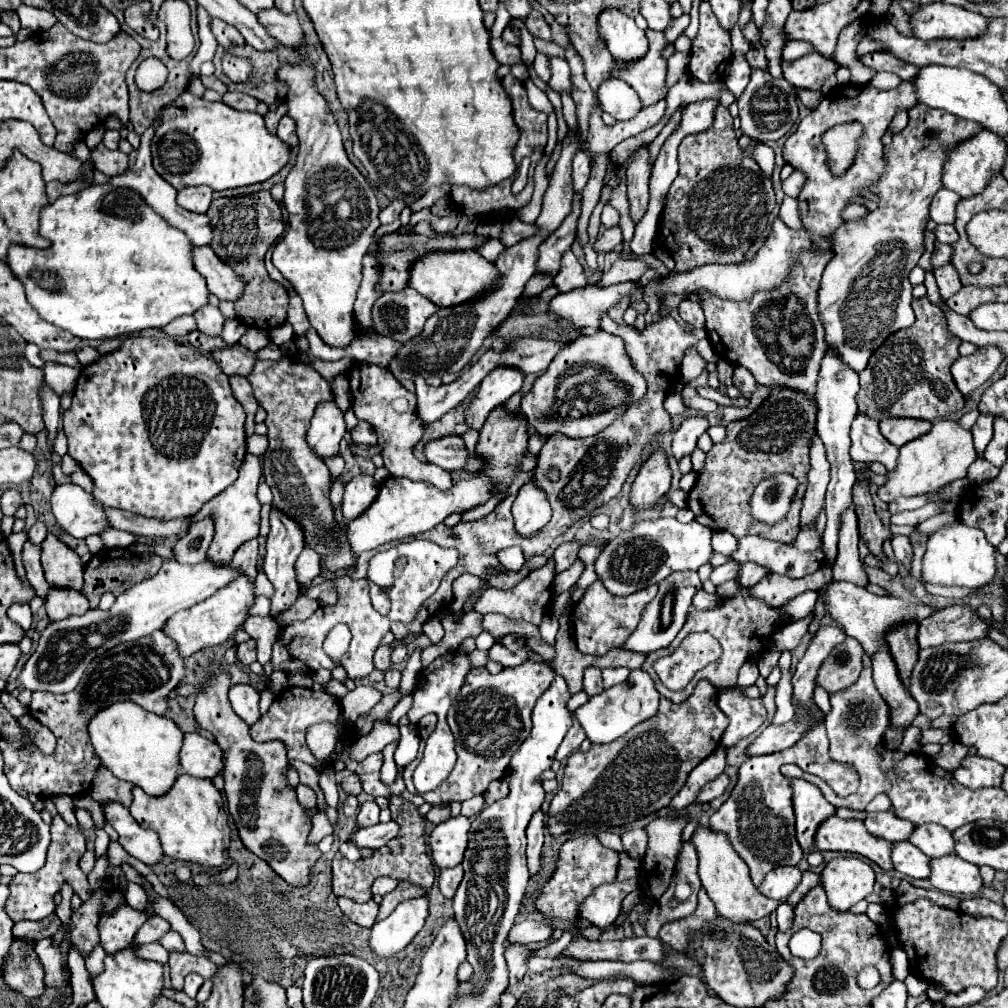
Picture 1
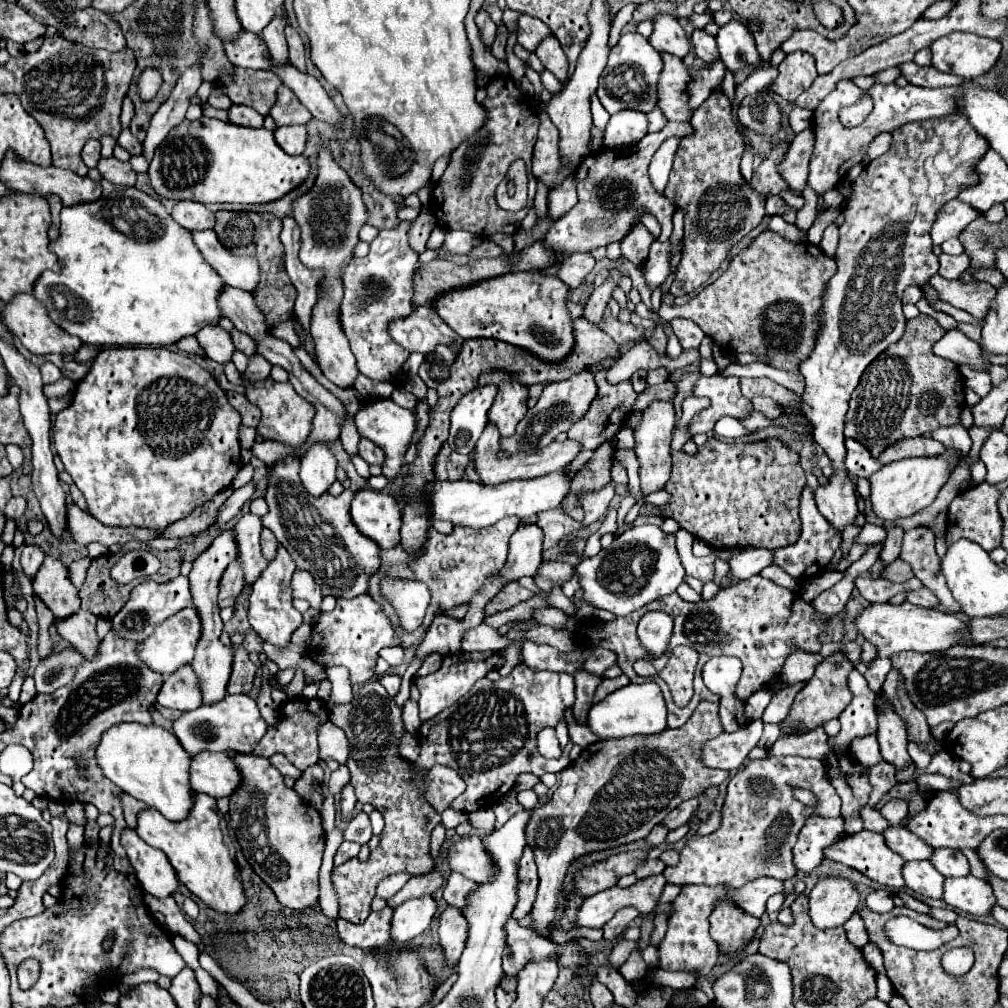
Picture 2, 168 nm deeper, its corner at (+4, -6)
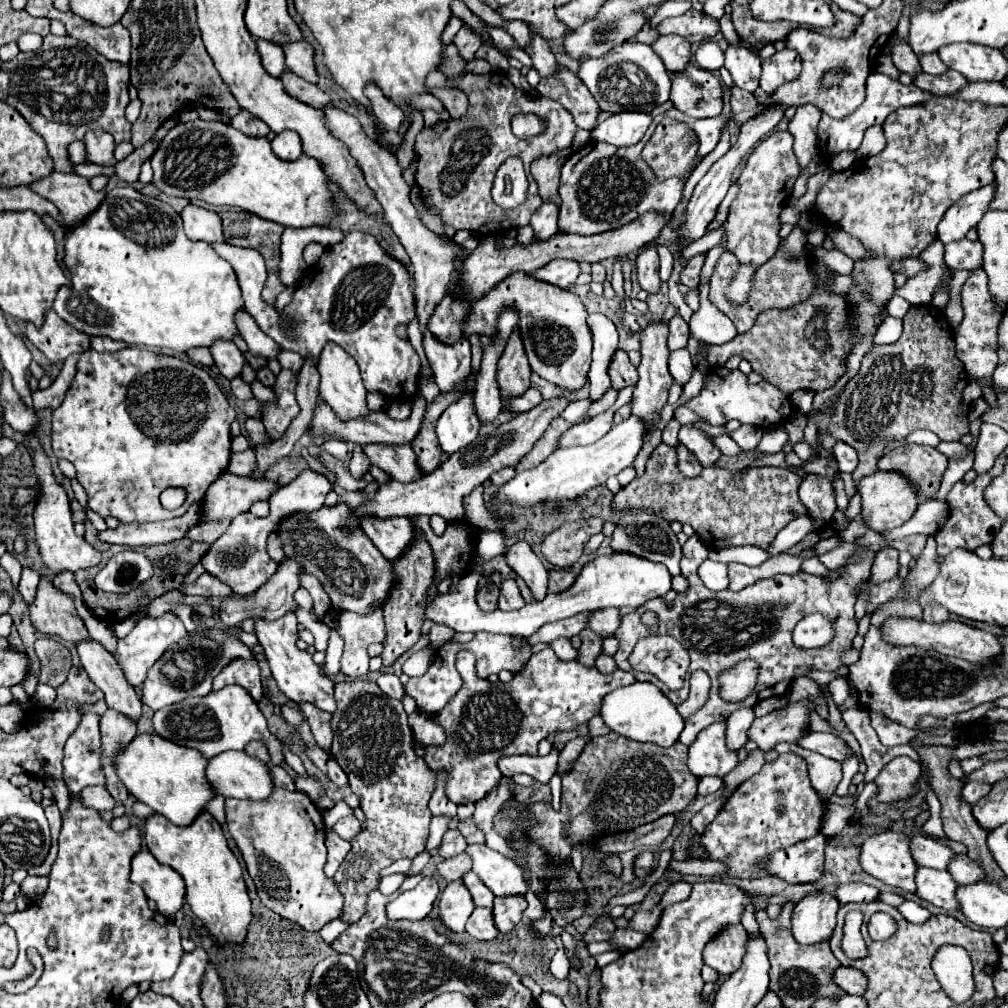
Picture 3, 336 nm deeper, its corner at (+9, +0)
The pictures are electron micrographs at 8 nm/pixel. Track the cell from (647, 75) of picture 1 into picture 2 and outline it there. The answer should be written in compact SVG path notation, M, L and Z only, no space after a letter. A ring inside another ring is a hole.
M662 54L664 70L658 82L658 108L668 120L690 122L692 110L688 104L688 82L692 82L690 70L684 62L672 54Z

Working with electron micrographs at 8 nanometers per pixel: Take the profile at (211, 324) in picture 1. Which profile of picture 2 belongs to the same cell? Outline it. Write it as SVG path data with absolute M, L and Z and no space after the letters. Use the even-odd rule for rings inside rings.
M206 326L200 330L200 334L196 336L200 346L204 348L206 356L218 364L228 364L232 360L234 354L234 344L230 334L220 328L220 326Z

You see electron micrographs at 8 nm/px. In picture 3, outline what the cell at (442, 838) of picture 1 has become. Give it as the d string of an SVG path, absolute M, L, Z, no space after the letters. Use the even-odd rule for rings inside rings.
M469 844L465 854L469 854L469 858L473 860L471 872L475 872L495 896L527 892L523 874L513 860L507 860L485 844Z

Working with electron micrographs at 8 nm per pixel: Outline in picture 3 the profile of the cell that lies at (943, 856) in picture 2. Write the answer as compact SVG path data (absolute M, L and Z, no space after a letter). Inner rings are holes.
M955 854L951 858L951 862L947 864L947 872L953 876L957 884L973 884L973 882L983 880L981 866L963 854Z

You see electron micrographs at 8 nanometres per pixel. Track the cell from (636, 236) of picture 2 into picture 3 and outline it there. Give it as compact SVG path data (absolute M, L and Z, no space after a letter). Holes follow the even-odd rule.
M653 244L643 246L637 254L637 280L643 290L647 292L657 292L659 290L659 256Z

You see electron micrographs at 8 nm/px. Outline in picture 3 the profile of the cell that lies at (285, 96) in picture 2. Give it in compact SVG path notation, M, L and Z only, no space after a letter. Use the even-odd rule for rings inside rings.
M289 68L283 70L283 74L279 76L279 80L283 82L283 88L287 88L285 92L305 104L311 104L315 108L323 108L323 104L331 104L331 98L321 92L315 84L305 82L303 78L299 78L295 72L291 72Z

